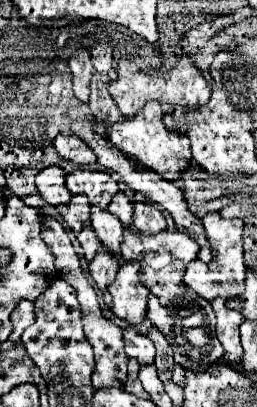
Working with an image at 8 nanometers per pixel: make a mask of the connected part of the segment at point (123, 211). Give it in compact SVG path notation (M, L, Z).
M117 193L117 195L115 195L115 201L109 205L109 211L113 211L115 217L117 217L119 221L123 221L125 227L131 227L133 203L131 203L123 193Z

